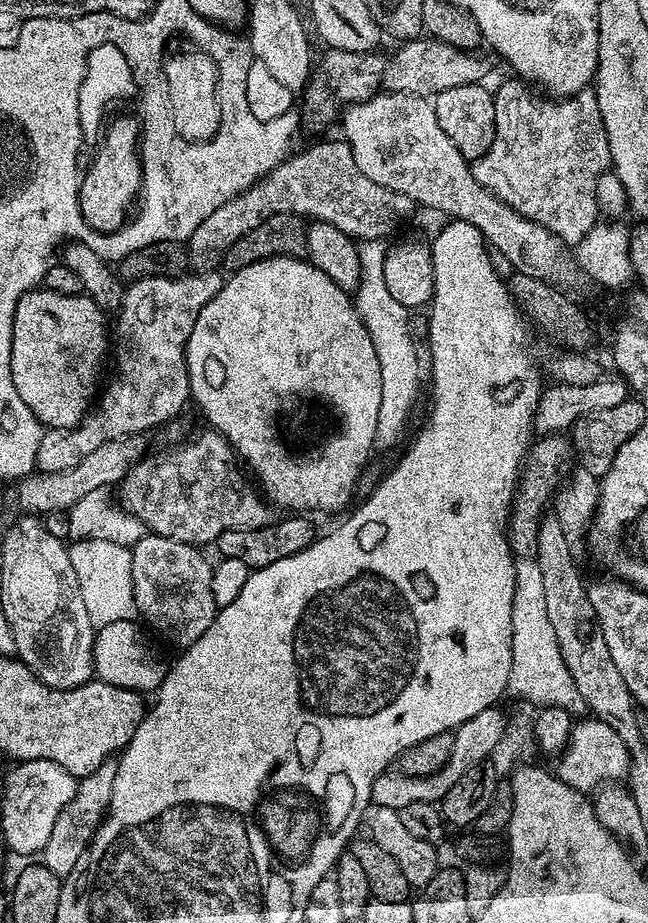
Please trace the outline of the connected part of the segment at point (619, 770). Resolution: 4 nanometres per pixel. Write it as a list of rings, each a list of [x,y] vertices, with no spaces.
[[[577,719],[555,764],[554,774],[559,780],[566,782],[574,790],[588,794],[609,782],[620,782],[627,777],[628,747],[605,720]]]

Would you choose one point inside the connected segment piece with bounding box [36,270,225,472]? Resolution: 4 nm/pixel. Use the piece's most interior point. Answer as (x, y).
(149, 386)

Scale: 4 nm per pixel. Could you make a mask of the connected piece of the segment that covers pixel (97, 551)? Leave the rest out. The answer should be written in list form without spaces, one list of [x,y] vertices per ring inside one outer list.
[[[80,540],[68,544],[68,553],[70,566],[74,566],[74,574],[78,574],[78,586],[82,589],[82,599],[90,613],[93,628],[100,629],[112,622],[137,619],[131,547],[115,545],[110,541]]]

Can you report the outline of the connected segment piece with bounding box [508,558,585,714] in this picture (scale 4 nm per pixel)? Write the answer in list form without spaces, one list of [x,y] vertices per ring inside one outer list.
[[[535,558],[517,559],[514,566],[514,598],[512,599],[512,661],[510,662],[510,678],[508,692],[520,700],[529,700],[540,708],[558,706],[573,714],[579,713],[579,708],[585,707],[572,679],[570,670],[566,670],[566,662],[562,660],[562,650],[558,650],[558,638],[554,638],[554,626],[550,626],[550,618],[544,616],[546,604],[540,604],[540,583],[542,570],[538,570]]]

